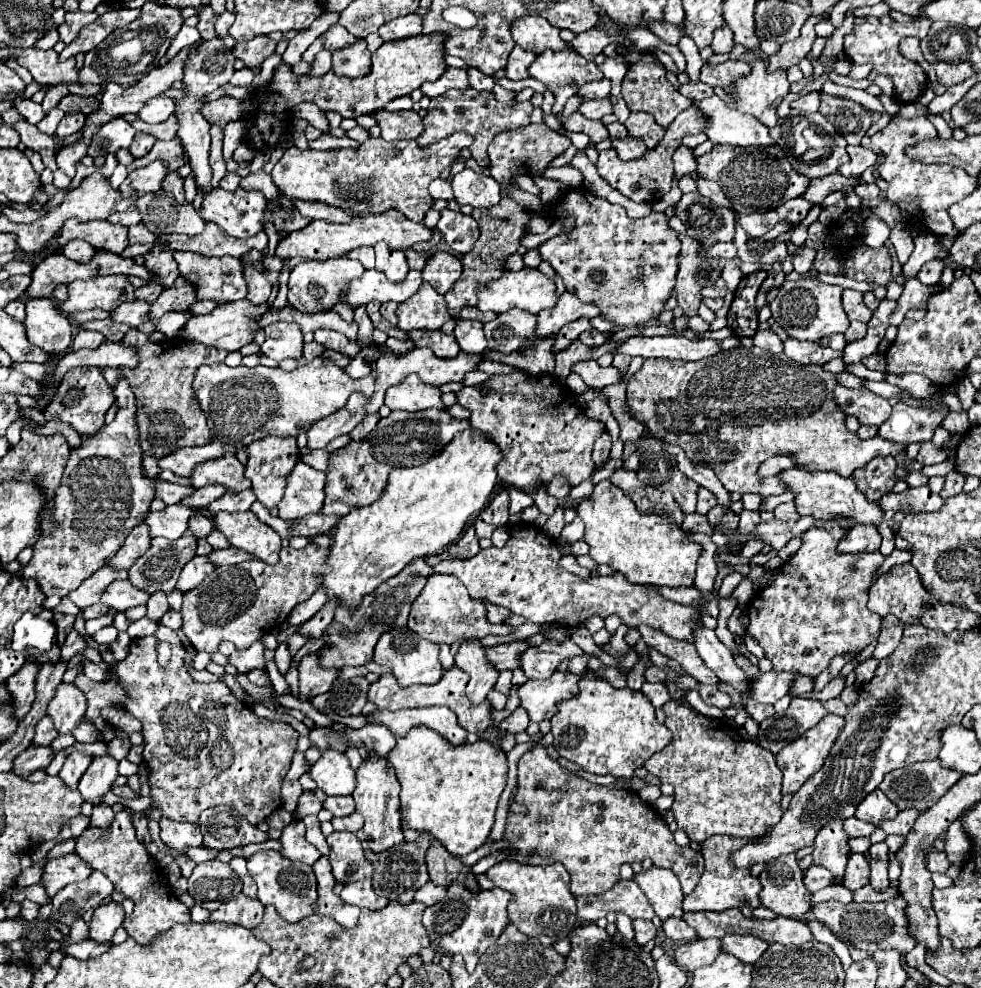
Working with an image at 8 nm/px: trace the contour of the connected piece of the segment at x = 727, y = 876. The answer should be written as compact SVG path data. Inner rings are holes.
M711 837L703 843L703 857L705 857L705 873L701 875L697 887L693 893L685 895L683 899L683 913L693 911L725 911L731 907L741 907L743 901L747 901L752 908L757 908L759 903L759 881L757 877L749 875L749 869L735 869L729 863L731 851L735 851L739 845L745 845L743 839L737 837Z

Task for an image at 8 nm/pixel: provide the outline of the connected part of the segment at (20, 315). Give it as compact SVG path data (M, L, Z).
M15 299L15 301L11 301L11 303L5 307L5 313L11 315L15 321L23 323L23 321L25 321L25 303L23 303L21 299Z

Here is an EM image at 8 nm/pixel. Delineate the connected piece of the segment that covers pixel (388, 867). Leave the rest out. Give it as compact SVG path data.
M421 835L415 843L401 843L395 845L383 853L371 853L365 851L365 857L373 865L373 889L377 895L387 897L389 901L399 901L399 903L411 903L413 895L417 889L421 889L425 883L429 883L427 867L425 867L425 853L431 845L431 837Z

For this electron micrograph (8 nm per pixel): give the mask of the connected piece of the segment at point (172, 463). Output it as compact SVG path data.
M213 441L211 445L203 445L203 447L187 447L187 449L177 449L175 453L159 459L159 467L161 469L171 469L175 475L183 475L183 477L191 477L191 473L195 471L195 467L199 463L211 461L211 459L219 459L225 453L237 453L237 447L231 447L227 443L221 441Z

